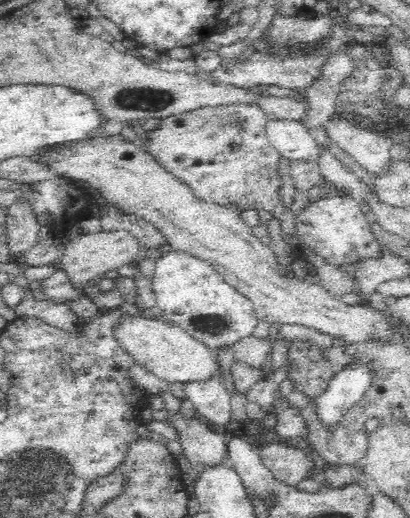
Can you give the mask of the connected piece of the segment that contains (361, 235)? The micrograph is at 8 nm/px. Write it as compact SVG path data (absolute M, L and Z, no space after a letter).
M330 194L308 206L296 215L296 235L314 256L322 258L327 264L344 266L370 258L380 258L386 251L372 235L372 223L360 209L360 202L350 196Z

